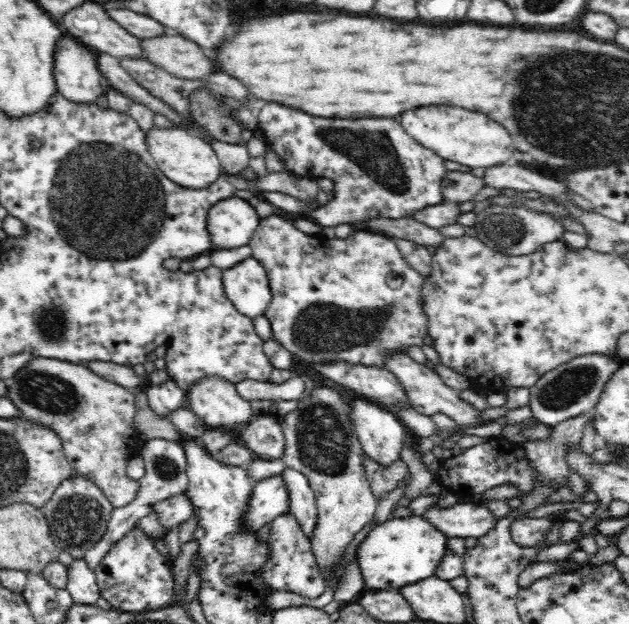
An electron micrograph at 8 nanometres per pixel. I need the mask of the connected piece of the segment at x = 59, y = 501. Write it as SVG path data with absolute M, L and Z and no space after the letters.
M76 473L73 477L64 479L50 500L39 509L46 517L59 552L70 552L74 559L84 557L85 552L102 538L114 510L104 491L100 491L100 487L92 479Z

